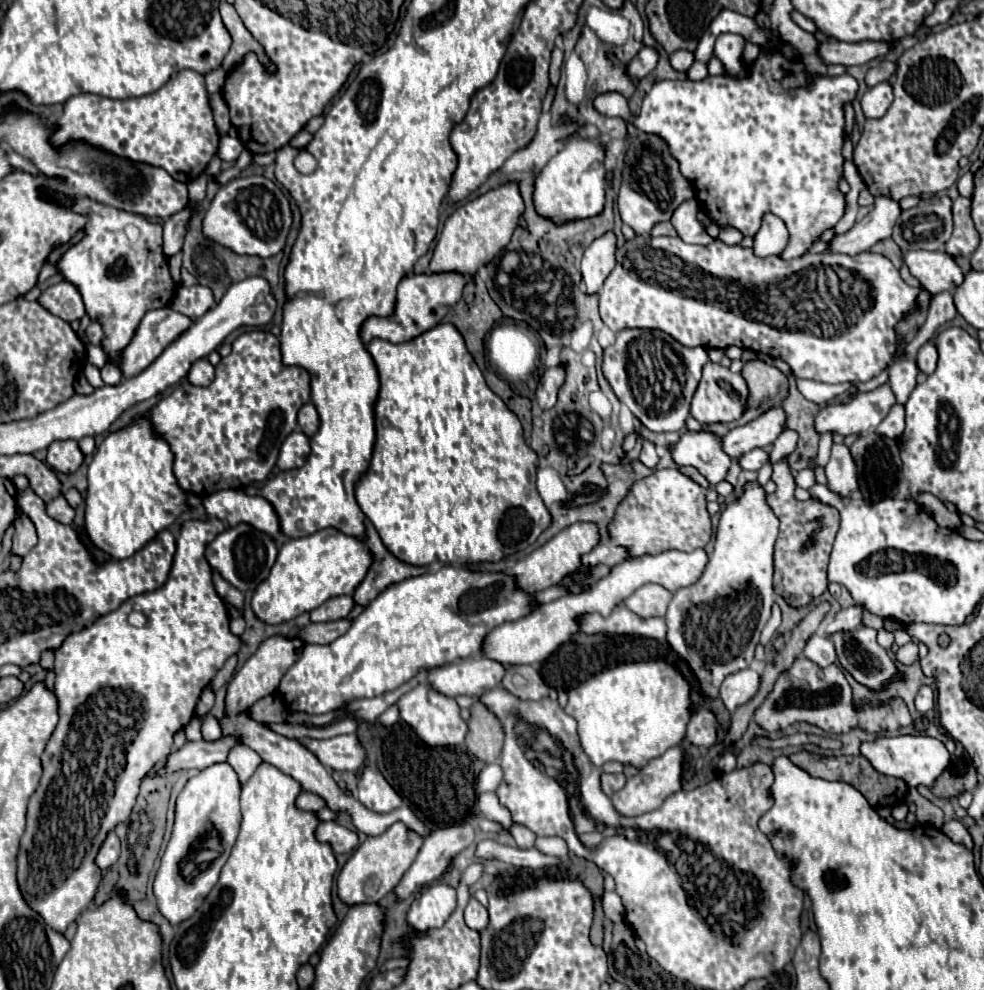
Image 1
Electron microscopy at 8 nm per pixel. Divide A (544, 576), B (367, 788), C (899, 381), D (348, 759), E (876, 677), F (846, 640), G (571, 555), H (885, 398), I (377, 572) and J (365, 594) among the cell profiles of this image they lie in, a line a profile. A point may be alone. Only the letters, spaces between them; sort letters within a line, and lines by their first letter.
A G
B
C
D
E F
H
I J

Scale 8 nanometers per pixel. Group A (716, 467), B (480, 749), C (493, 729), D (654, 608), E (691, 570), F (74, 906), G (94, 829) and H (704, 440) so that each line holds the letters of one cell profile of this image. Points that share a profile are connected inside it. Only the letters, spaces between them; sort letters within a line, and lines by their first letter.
A H
B C
D
E
F G

